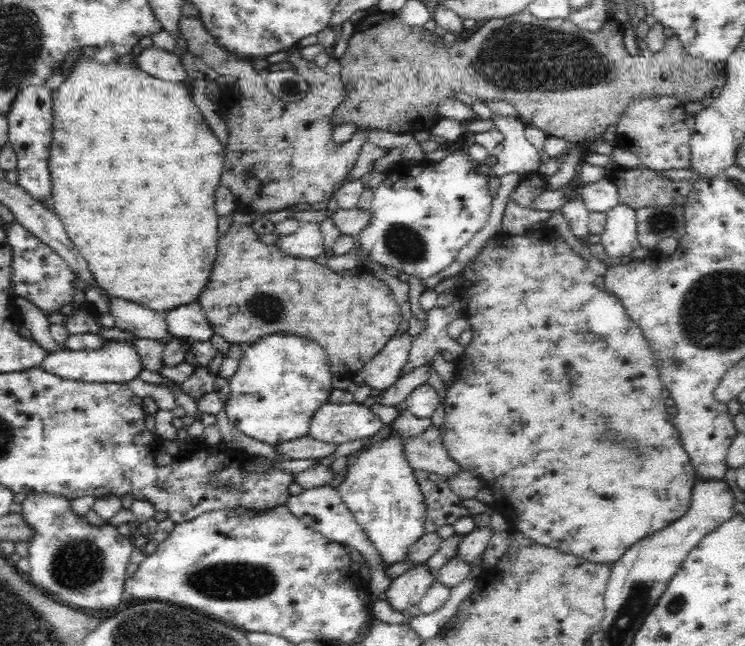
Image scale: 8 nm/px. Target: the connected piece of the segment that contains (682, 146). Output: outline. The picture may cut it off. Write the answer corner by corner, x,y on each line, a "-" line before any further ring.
672,96
634,100
617,122
616,146
634,152
647,169
682,170
690,164
690,132
695,115
685,110
684,104

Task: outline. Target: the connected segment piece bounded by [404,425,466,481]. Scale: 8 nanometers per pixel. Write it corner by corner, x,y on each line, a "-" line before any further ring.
434,425
427,428
424,434
408,440
404,451
410,467
416,472
436,474
447,481
458,476
460,472
466,472
466,469
462,469
458,462
448,455
442,443
442,434

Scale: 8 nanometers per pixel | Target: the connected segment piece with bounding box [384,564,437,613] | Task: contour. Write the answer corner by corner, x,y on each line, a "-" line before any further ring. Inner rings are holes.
424,564
416,565
402,576
391,580
384,592
384,599
393,611
404,613
416,607
426,590
436,581
437,574
431,574

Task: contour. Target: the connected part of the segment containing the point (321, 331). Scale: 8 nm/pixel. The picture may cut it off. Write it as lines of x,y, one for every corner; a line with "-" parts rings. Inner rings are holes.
232,223
228,234
217,242
210,276
202,292
196,296
205,310
212,332
224,337
227,343
237,342
246,349
272,332
291,332
305,336
324,348
334,375
342,378
354,376
384,348
386,340
390,340
390,336
398,330
402,313
390,287
368,272
356,269
334,272
326,268
326,265
316,263
314,259
284,255
278,251
278,247
263,243
258,237
251,225

